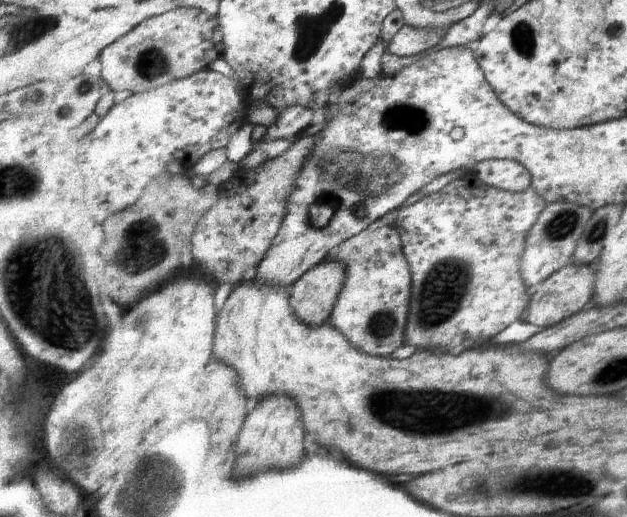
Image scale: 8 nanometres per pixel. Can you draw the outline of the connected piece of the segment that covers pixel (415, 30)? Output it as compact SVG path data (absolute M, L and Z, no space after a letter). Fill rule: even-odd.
M404 24L390 39L386 49L389 53L399 55L399 57L419 55L419 53L439 45L445 35L447 35L450 27L449 24L445 24L442 28L428 27L423 29L420 27L409 27Z

